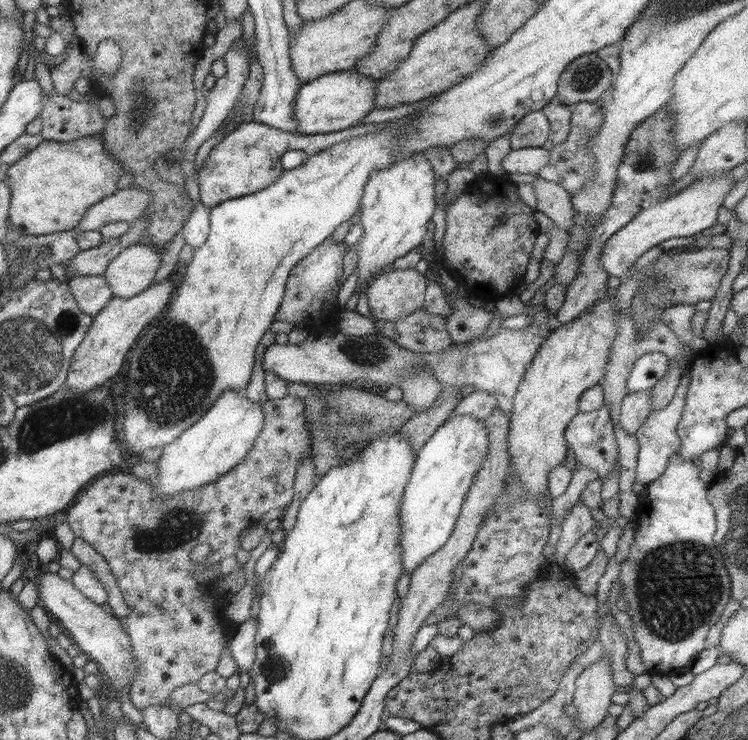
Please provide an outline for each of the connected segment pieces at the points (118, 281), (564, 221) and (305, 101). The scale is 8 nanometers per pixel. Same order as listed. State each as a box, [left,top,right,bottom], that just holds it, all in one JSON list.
[[102,241,159,298],[531,176,576,232],[295,70,375,134]]

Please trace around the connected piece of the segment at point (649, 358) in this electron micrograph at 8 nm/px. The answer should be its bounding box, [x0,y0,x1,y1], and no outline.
[625,352,669,392]

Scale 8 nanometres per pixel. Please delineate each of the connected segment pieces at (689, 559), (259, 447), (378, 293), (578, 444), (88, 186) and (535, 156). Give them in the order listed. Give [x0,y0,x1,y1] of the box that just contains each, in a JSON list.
[[617,452,731,677],[65,394,312,715],[363,267,426,322],[563,404,618,480],[3,134,123,235],[501,147,549,175]]

